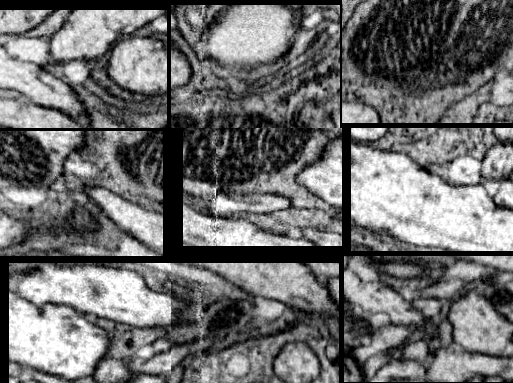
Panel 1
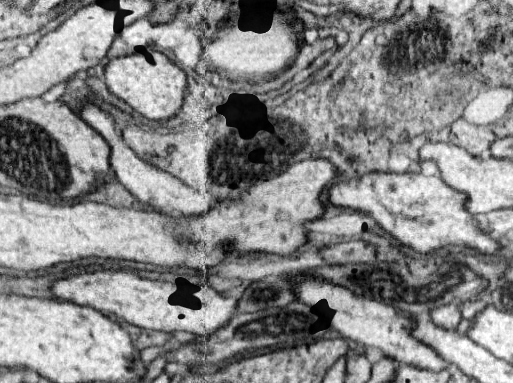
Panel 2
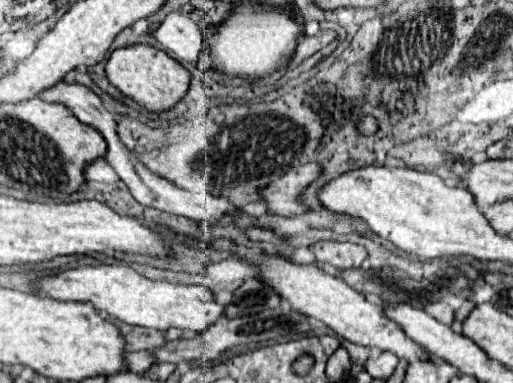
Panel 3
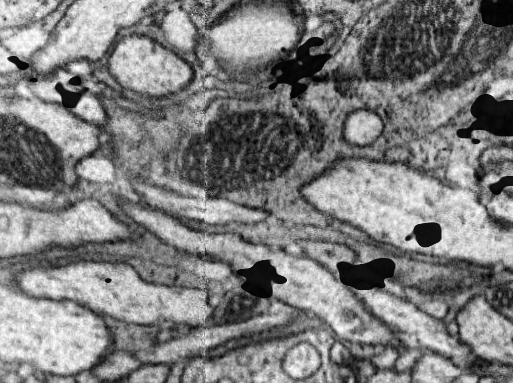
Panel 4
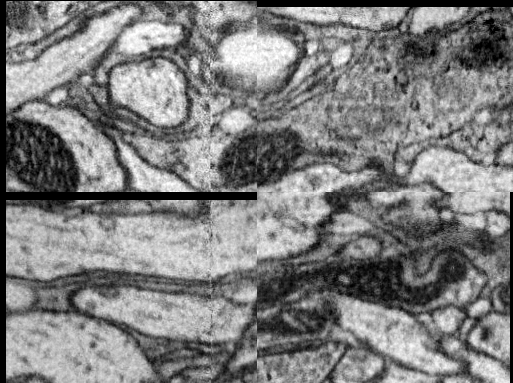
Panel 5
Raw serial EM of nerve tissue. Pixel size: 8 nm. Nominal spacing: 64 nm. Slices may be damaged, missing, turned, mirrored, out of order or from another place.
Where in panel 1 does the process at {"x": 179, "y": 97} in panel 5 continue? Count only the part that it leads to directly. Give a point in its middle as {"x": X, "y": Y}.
{"x": 146, "y": 67}

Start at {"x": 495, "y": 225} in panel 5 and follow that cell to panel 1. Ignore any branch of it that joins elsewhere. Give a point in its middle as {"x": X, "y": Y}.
{"x": 512, "y": 196}

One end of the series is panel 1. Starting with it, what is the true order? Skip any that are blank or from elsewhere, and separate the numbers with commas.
1, 4, 3, 2, 5

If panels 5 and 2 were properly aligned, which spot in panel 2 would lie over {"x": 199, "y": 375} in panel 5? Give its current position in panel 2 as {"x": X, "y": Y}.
{"x": 193, "y": 367}

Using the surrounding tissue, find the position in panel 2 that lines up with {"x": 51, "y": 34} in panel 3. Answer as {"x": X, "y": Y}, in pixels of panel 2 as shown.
{"x": 51, "y": 34}

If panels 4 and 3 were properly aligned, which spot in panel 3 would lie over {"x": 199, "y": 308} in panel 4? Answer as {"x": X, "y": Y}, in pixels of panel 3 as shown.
{"x": 199, "y": 308}

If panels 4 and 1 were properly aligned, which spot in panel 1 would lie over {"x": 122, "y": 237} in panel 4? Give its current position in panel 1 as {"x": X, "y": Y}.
{"x": 113, "y": 239}

